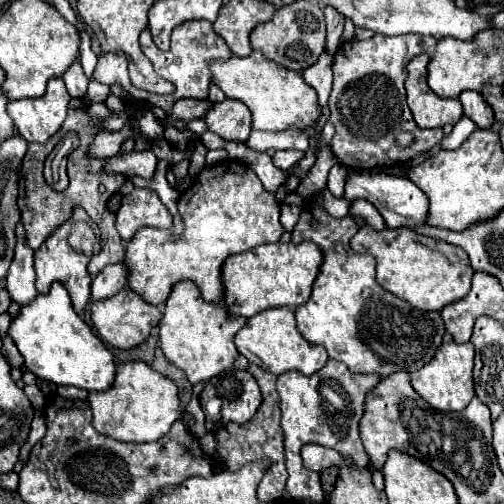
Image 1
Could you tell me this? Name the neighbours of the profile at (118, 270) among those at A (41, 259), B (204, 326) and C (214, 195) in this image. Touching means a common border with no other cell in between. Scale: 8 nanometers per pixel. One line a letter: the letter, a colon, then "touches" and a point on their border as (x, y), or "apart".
A: touches (89, 289)
B: apart
C: touches (128, 271)

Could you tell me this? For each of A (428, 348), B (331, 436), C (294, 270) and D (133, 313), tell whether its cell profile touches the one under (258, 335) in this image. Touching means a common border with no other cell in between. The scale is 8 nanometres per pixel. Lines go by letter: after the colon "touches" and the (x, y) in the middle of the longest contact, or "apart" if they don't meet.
A: touches (306, 338)
B: touches (303, 372)
C: touches (270, 308)
D: apart

